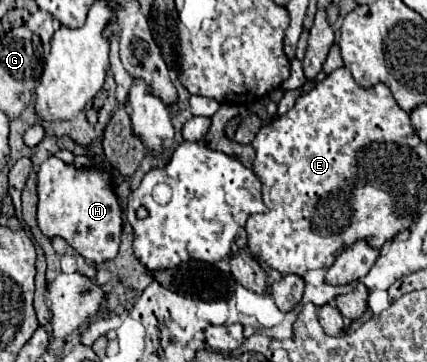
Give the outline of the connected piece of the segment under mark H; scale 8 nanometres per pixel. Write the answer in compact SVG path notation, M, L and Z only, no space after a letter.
M50 157L38 171L38 225L46 237L64 237L88 263L100 265L118 253L122 211L110 175L102 169L76 169Z

